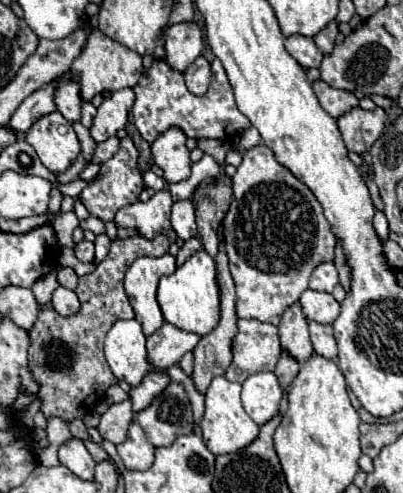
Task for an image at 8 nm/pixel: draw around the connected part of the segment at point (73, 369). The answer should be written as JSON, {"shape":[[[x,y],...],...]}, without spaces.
{"shape":[[[143,236],[117,238],[97,270],[79,278],[79,286],[75,290],[81,300],[79,314],[63,318],[53,308],[43,308],[39,312],[35,326],[29,330],[29,370],[39,384],[37,398],[41,400],[41,412],[45,418],[57,416],[63,422],[83,418],[99,400],[105,398],[107,388],[117,384],[117,378],[113,376],[103,354],[103,340],[107,330],[117,320],[135,318],[135,312],[123,290],[123,276],[135,258],[163,256],[167,252],[167,236],[157,236],[153,240]]]}

